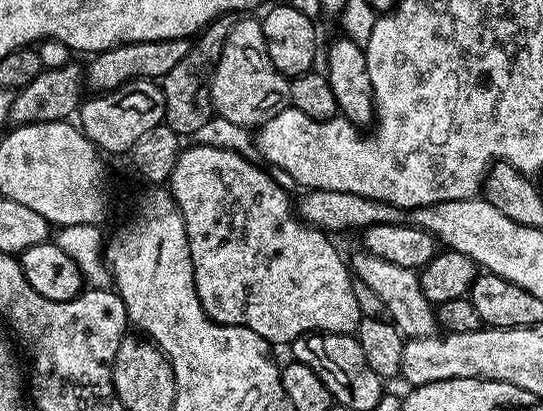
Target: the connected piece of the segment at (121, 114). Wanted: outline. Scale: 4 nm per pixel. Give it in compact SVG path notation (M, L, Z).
M131 80L109 92L92 94L78 109L78 127L91 144L101 153L131 153L134 142L141 134L164 123L164 89L155 80Z

